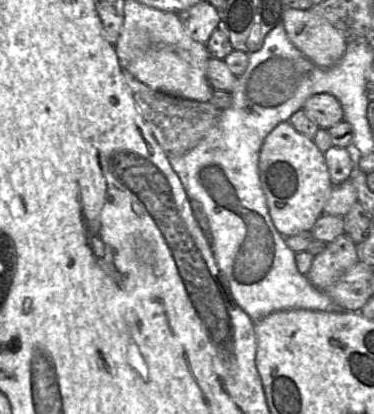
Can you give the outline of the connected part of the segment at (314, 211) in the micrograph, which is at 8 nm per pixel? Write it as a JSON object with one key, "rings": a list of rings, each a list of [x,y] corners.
{"rings":[[[289,121],[279,123],[262,144],[259,175],[270,217],[281,235],[288,237],[310,232],[316,220],[324,213],[333,186],[324,153],[313,140],[298,132]]]}

